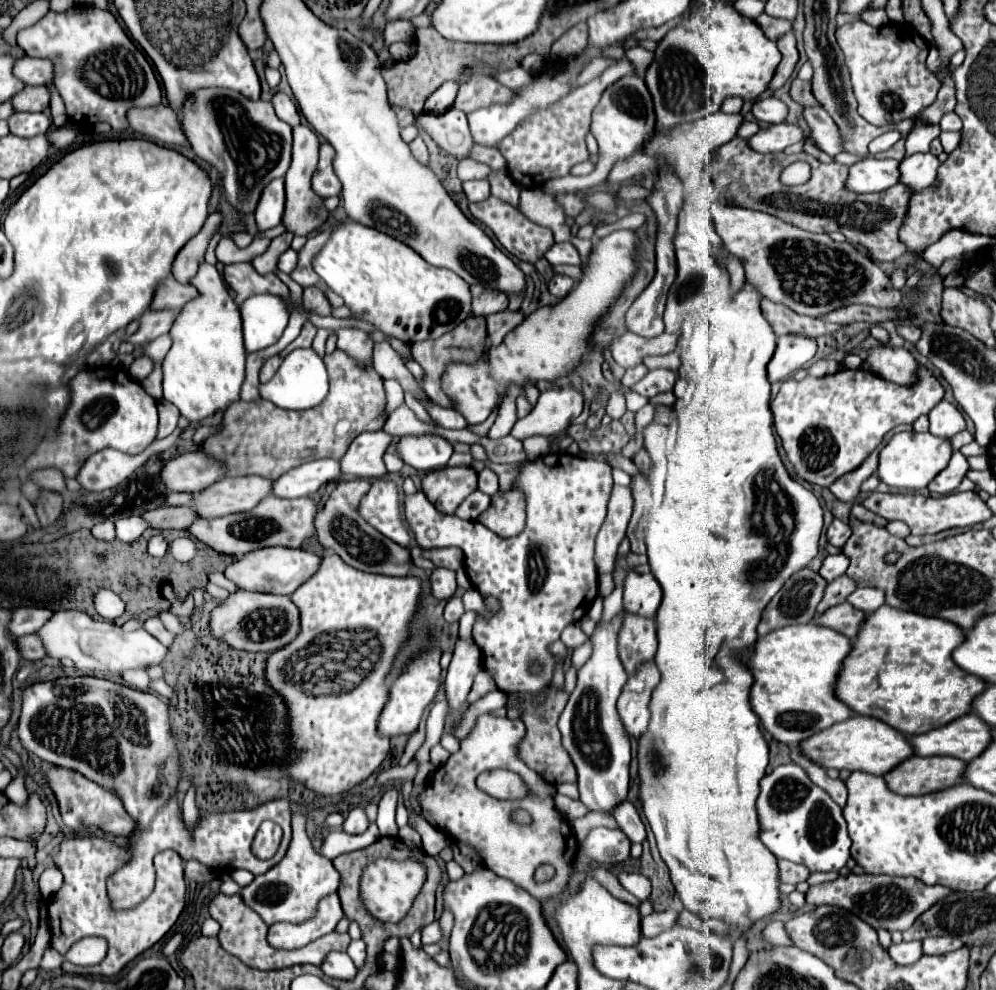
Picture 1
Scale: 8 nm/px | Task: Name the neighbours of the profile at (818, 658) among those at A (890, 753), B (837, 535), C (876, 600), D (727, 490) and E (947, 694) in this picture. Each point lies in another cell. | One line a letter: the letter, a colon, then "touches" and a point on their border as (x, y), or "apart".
A: touches (824, 729)
B: apart
C: apart
D: touches (749, 691)
E: touches (836, 678)

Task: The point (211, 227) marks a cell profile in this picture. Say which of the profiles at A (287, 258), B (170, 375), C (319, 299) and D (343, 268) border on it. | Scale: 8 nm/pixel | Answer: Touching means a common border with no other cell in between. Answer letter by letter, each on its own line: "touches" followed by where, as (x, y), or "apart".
A: apart
B: touches (196, 272)
C: apart
D: apart

